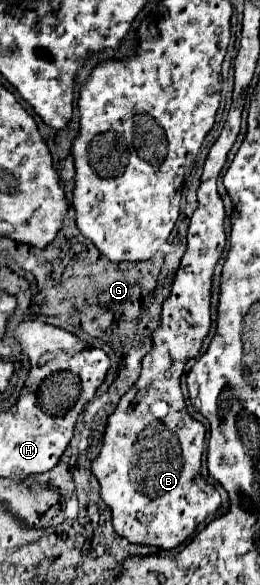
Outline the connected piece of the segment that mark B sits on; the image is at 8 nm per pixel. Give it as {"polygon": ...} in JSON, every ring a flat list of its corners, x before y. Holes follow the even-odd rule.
{"polygon":[[234,100,232,104,234,110,228,112,224,130,216,144,212,146,208,160,204,164,202,172,202,184,198,188,198,208,190,218,190,228,188,228,188,250,180,262,180,268,176,272,174,284,172,284,172,294,164,302,162,308,162,324,158,330,154,330,152,340,154,348,148,352,142,360,142,374,140,380,122,396,116,412,108,418,106,434,104,434,104,444,100,450,100,456,92,462,92,474,100,482,100,496,102,500,112,508,112,524,114,530,126,538,132,544,146,544,146,546,156,546,160,550,170,550,182,544,196,528,198,524,204,522,206,516,214,514,218,504,212,500,200,486,196,484,196,474,200,472,202,464,202,452,204,452,204,434,206,428,202,422,194,420,184,404,184,396,180,390,180,376,184,372,184,366,190,358,200,354,200,348,210,332,212,318,210,318,210,294,212,294,212,276,218,260,222,258,224,246,226,246,226,234,224,234,224,202,218,194,216,180,224,168,224,160,230,152,230,148,236,142,236,136,240,132,240,120,242,120,242,104],[156,402,166,402,168,408,162,416,154,414,152,406]]}

